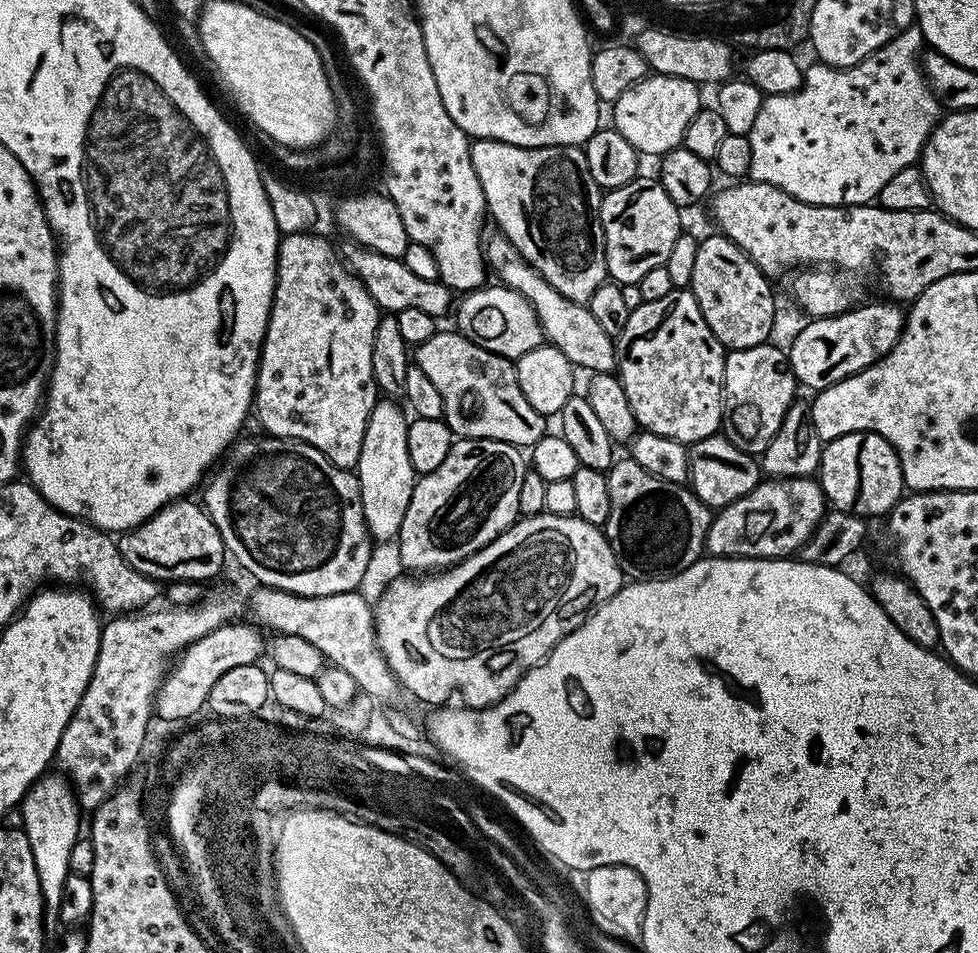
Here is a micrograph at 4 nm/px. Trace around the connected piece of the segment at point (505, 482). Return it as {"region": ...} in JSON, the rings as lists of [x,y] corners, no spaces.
{"region":[[[457,439],[450,454],[446,454],[442,461],[442,466],[438,466],[438,470],[423,473],[410,494],[410,506],[406,506],[406,518],[402,518],[398,537],[401,566],[409,568],[412,574],[443,570],[462,563],[470,558],[470,554],[494,542],[494,538],[515,524],[520,516],[518,494],[522,490],[525,471],[525,453],[515,444],[497,440]]]}

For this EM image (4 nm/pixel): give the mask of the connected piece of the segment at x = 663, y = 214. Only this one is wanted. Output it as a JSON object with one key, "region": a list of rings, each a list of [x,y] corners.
{"region":[[[637,175],[626,186],[603,193],[600,202],[600,225],[604,231],[604,253],[609,277],[615,283],[639,284],[649,270],[663,268],[670,249],[682,235],[681,209],[662,190],[659,179]]]}

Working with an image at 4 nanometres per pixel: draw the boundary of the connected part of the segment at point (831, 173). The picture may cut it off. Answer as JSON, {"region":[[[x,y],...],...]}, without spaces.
{"region":[[[913,26],[899,32],[894,39],[886,42],[874,54],[870,54],[862,62],[858,62],[849,68],[832,68],[829,64],[812,62],[812,65],[803,69],[804,81],[797,92],[790,94],[778,94],[777,96],[765,96],[762,102],[762,110],[758,110],[758,118],[754,126],[748,132],[747,138],[750,142],[750,168],[748,176],[757,184],[769,184],[794,198],[798,198],[807,204],[818,206],[834,206],[843,208],[850,204],[870,204],[879,197],[882,186],[898,174],[898,170],[911,168],[920,159],[920,153],[924,151],[924,143],[930,138],[930,134],[936,129],[942,115],[942,105],[932,92],[932,87],[924,79],[922,71],[922,49],[926,41],[919,27]]]}

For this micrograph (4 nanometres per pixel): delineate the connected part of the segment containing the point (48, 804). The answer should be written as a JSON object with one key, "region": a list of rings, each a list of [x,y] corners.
{"region":[[[45,774],[28,789],[22,801],[24,808],[24,837],[30,842],[34,854],[34,866],[38,870],[38,882],[44,899],[44,919],[52,922],[59,917],[62,902],[62,886],[70,875],[70,850],[76,845],[80,832],[81,805],[69,781],[63,775]]]}

